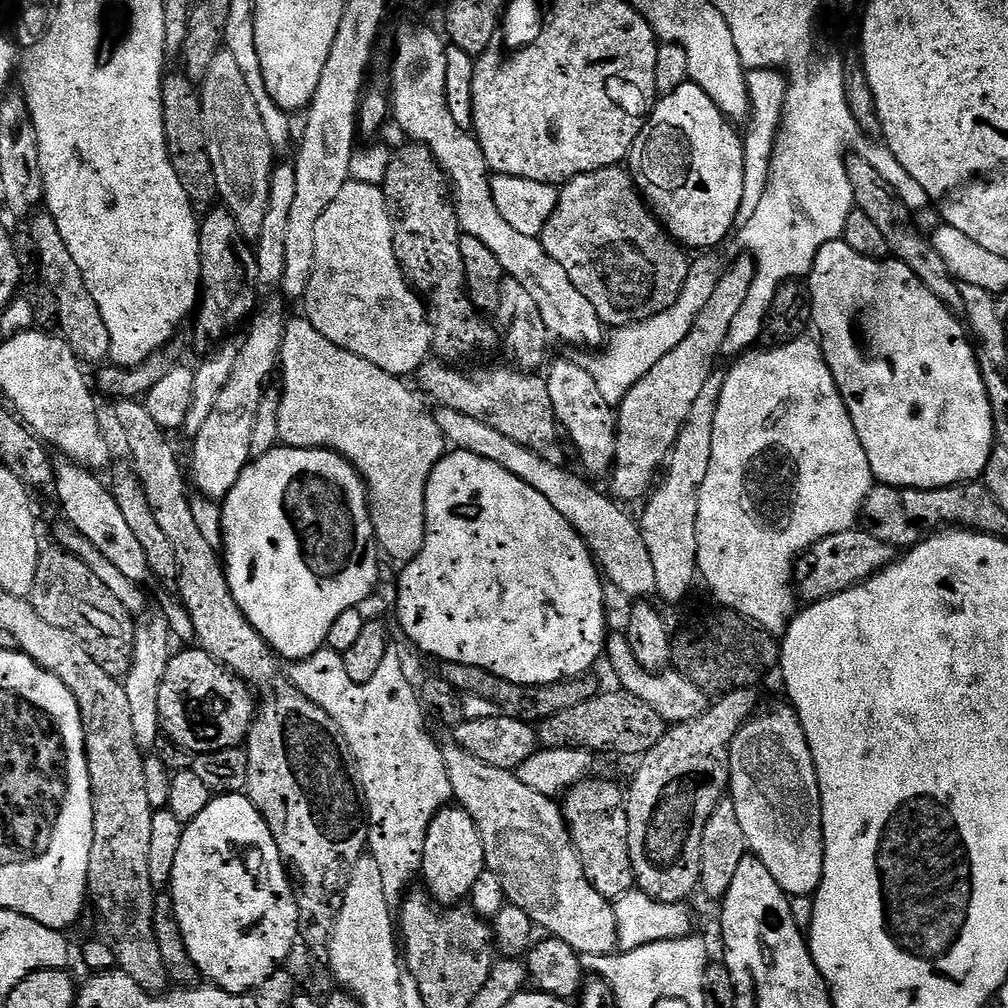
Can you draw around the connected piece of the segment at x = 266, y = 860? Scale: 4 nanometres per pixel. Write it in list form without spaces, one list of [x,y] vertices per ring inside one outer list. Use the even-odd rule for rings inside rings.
[[[220,794],[217,795],[209,804],[206,806],[206,810],[202,810],[202,814],[198,814],[198,818],[194,818],[186,827],[183,829],[181,834],[181,845],[178,846],[178,854],[174,861],[174,868],[172,874],[172,880],[170,883],[170,895],[174,902],[174,910],[176,911],[175,917],[178,922],[178,926],[182,930],[182,938],[186,938],[186,950],[190,954],[190,958],[194,962],[194,966],[198,966],[201,977],[209,985],[221,988],[227,992],[243,992],[245,994],[255,993],[258,986],[262,986],[262,982],[266,982],[266,978],[270,978],[270,974],[274,974],[278,969],[287,961],[290,950],[298,943],[298,933],[300,931],[300,911],[296,905],[297,893],[294,891],[293,881],[290,879],[289,869],[286,867],[283,860],[280,859],[280,851],[278,846],[274,842],[274,834],[270,834],[270,826],[262,818],[262,814],[252,805],[251,800],[248,799],[247,795],[244,794]]]

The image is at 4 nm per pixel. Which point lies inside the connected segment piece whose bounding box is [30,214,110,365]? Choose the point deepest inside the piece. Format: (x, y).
(81, 326)

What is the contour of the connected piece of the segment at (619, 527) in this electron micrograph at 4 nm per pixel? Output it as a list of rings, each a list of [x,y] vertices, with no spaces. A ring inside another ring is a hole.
[[[437,407],[434,415],[445,441],[453,449],[478,454],[478,458],[490,458],[490,462],[502,466],[502,470],[510,470],[510,474],[514,474],[514,478],[522,478],[522,482],[526,482],[526,486],[534,486],[534,490],[538,490],[538,494],[542,494],[546,498],[546,502],[550,502],[550,506],[554,506],[554,510],[558,510],[558,514],[562,514],[562,518],[566,518],[566,522],[570,522],[570,526],[574,526],[576,533],[588,543],[588,548],[592,551],[592,558],[606,577],[607,583],[618,586],[623,593],[627,593],[633,598],[648,598],[655,593],[654,562],[650,562],[650,550],[646,550],[646,538],[642,538],[639,523],[633,517],[631,520],[620,509],[623,507],[611,495],[603,496],[594,485],[587,484],[587,482],[592,482],[585,479],[583,475],[575,476],[574,473],[567,472],[567,467],[546,462],[532,450],[526,450],[526,446],[518,446],[518,442],[514,442],[514,438],[506,438],[506,434],[494,430],[494,426],[486,426],[486,422],[478,422],[478,418],[470,418],[470,414],[458,414],[458,410]]]

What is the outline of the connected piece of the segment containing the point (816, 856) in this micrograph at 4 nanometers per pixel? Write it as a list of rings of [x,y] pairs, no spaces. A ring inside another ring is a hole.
[[[785,706],[777,712],[768,712],[765,716],[753,716],[742,730],[738,730],[728,753],[730,798],[738,814],[738,823],[746,833],[749,853],[758,857],[762,866],[770,870],[774,882],[778,882],[778,886],[787,896],[812,896],[820,889],[824,869],[822,798],[812,751],[802,730],[802,722],[796,717],[795,708]]]

